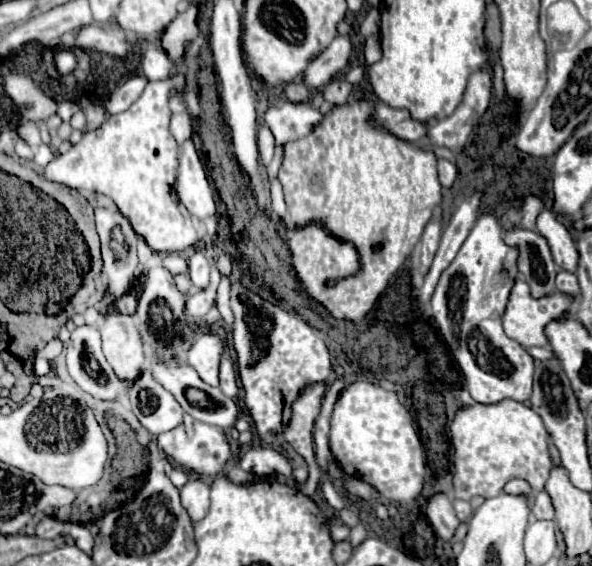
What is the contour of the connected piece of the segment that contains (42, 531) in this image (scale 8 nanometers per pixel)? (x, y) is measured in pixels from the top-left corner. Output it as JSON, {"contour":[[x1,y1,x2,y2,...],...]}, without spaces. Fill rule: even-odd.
{"contour":[[44,515,36,527,36,537,40,537,40,539,56,539,62,533,64,533,64,523,54,517,48,517,48,515]]}

